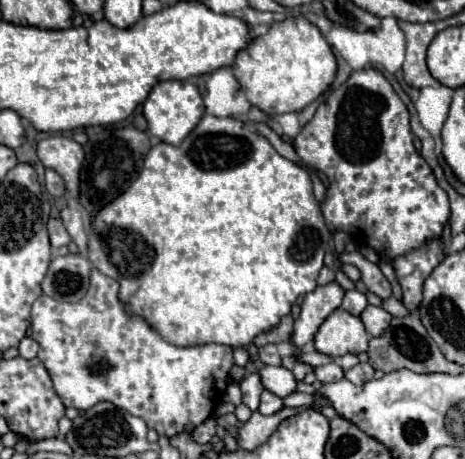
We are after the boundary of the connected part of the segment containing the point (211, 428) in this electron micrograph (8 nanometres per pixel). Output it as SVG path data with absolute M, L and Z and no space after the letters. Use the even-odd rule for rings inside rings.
M209 417L207 421L203 421L203 423L193 431L197 443L209 443L215 433L217 433L217 421L215 421L213 417Z

